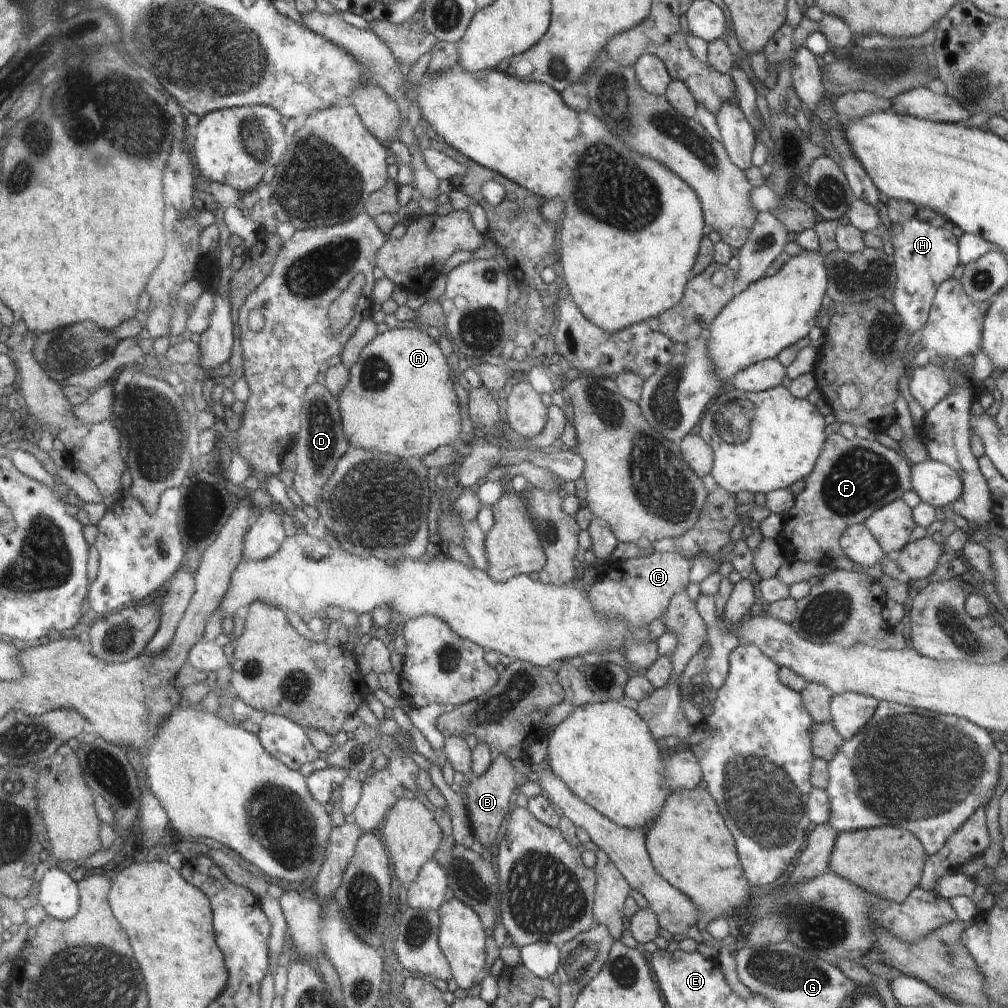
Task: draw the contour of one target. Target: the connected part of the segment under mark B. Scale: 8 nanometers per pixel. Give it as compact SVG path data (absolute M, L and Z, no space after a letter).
M498 754L498 756L492 757L492 764L486 770L486 774L474 778L466 790L463 790L475 841L482 844L484 848L488 848L488 850L496 844L494 838L498 834L498 828L500 828L504 816L510 812L508 806L510 806L510 796L512 796L514 788L516 788L516 770L514 770L512 762L508 760L508 756Z

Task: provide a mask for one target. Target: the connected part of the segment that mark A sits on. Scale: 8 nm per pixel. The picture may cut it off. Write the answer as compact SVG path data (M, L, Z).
M405 324L402 327L394 327L389 331L382 334L377 333L372 342L368 342L358 360L349 368L350 378L348 384L340 390L337 399L339 402L341 417L342 417L342 430L348 438L348 444L356 443L358 448L368 448L368 450L376 451L382 454L392 454L402 458L423 458L427 454L434 453L440 446L448 446L454 443L454 438L460 436L460 406L458 406L458 396L456 396L456 390L454 390L454 384L450 380L450 368L448 368L448 362L446 362L446 356L442 354L442 350L438 348L436 344L437 340L432 340L428 334L420 332L420 328L411 324Z

